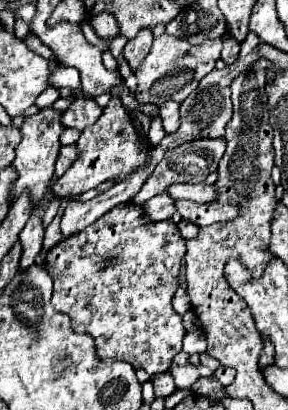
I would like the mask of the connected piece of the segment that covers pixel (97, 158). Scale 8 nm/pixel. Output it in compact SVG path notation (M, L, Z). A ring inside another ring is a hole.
M113 96L111 102L105 106L101 118L83 130L77 146L79 146L79 160L75 162L75 166L71 166L71 170L67 170L51 186L51 194L59 200L69 198L69 196L77 198L83 192L97 188L101 182L107 182L107 180L121 182L123 178L131 176L133 170L143 166L145 154L147 154L141 150L141 138L137 136L131 116L123 108L119 96Z

